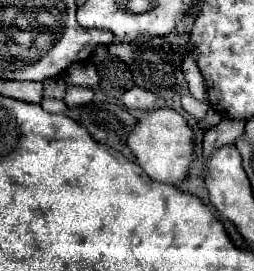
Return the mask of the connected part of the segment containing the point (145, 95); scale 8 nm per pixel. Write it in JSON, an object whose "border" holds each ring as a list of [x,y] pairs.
{"border":[[[133,86],[131,90],[127,90],[123,94],[121,100],[131,110],[153,110],[155,108],[155,102],[157,102],[157,96],[151,90],[143,90],[139,86]]]}

